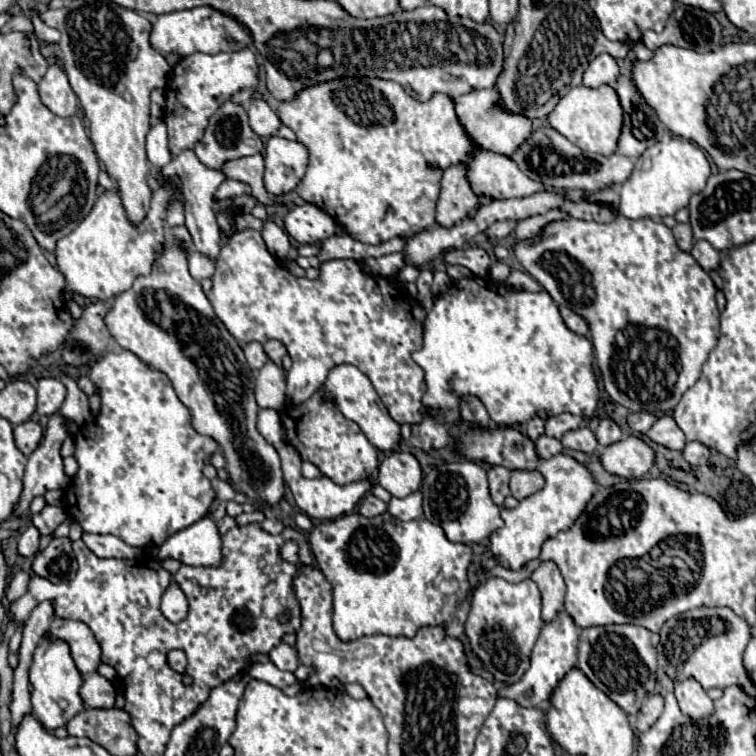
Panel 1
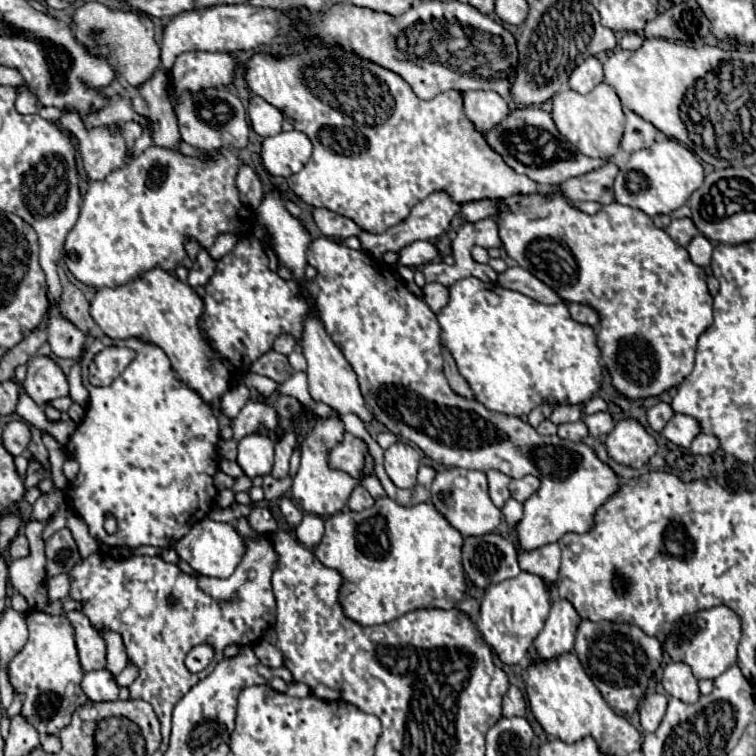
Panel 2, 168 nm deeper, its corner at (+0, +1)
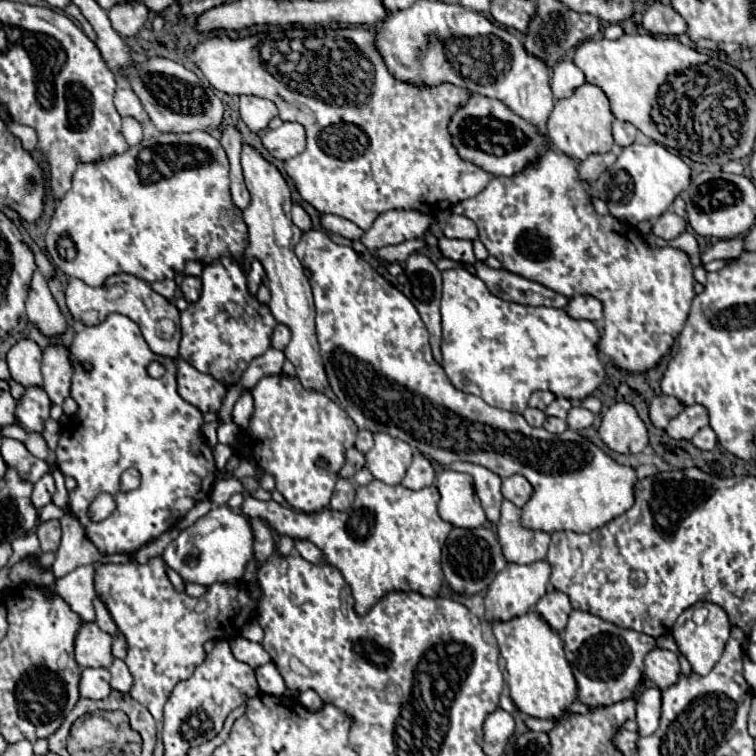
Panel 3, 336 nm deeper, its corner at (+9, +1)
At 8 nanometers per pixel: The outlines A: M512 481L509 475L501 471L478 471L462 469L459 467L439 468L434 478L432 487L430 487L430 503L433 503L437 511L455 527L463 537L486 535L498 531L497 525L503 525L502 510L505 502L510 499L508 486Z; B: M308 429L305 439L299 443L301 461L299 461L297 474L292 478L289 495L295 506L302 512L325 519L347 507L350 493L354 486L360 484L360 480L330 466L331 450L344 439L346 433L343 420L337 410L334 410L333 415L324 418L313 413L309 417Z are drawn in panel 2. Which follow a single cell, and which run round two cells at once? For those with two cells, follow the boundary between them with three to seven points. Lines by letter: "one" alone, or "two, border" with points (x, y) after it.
A: two, border (486, 472), (489, 498), (501, 510)
B: one

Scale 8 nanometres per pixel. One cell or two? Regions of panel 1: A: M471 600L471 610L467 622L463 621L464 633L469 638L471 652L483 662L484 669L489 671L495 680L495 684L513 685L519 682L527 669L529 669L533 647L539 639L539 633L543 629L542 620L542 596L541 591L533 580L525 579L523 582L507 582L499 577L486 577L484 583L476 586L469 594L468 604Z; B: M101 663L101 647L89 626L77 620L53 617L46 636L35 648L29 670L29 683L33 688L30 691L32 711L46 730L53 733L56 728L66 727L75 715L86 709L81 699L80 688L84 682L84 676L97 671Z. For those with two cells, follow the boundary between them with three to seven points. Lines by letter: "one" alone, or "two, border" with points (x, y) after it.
A: one
B: two, border (46, 636), (52, 640), (62, 640), (68, 646), (70, 656), (83, 676)

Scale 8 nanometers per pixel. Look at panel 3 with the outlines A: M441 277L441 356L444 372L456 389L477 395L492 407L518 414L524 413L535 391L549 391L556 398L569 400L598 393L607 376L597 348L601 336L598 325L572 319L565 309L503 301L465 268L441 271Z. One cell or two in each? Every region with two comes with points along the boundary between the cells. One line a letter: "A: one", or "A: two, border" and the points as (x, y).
A: one

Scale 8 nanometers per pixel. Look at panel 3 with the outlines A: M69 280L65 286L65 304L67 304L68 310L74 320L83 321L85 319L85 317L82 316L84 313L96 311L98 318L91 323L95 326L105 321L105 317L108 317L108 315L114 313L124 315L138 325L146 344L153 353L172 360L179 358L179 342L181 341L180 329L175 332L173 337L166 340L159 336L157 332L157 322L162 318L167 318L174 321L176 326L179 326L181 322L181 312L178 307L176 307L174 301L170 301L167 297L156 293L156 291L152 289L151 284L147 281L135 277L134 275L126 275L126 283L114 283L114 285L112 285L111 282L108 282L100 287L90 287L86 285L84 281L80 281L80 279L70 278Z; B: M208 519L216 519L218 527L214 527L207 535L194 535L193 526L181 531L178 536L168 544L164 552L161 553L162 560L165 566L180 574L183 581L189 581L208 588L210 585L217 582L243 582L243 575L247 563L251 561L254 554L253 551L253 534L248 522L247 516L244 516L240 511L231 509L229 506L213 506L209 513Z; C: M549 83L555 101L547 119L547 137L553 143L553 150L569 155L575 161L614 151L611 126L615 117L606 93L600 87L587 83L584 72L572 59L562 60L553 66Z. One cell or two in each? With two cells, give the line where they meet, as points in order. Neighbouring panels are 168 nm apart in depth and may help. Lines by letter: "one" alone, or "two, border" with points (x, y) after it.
A: one
B: one
C: two, border (586, 83), (583, 82), (571, 95), (555, 100)

